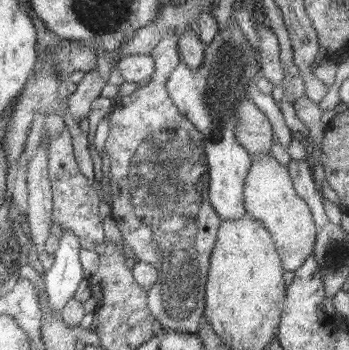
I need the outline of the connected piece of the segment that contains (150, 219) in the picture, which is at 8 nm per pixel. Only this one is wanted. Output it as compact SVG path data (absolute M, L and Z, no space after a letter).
M165 35L150 54L155 64L151 82L145 86L141 85L130 95L115 96L115 109L108 122L105 151L110 159L113 183L110 183L110 189L113 191L109 199L113 206L111 217L122 232L124 241L135 253L137 261L153 264L159 271L159 281L150 291L151 310L164 330L196 333L203 317L203 307L207 306L205 281L208 281L212 251L216 247L217 229L220 229L223 220L217 215L208 198L208 160L204 150L204 135L200 128L180 111L172 97L167 95L168 77L182 61L177 43L177 35Z

